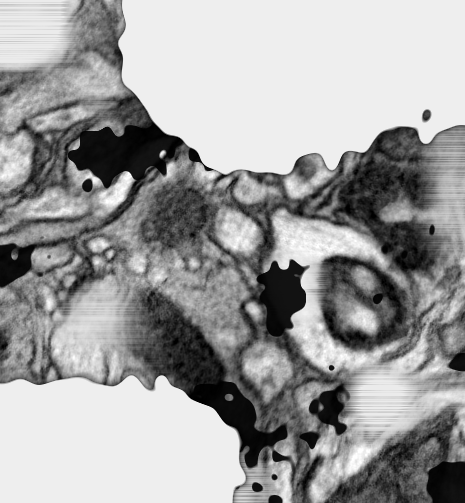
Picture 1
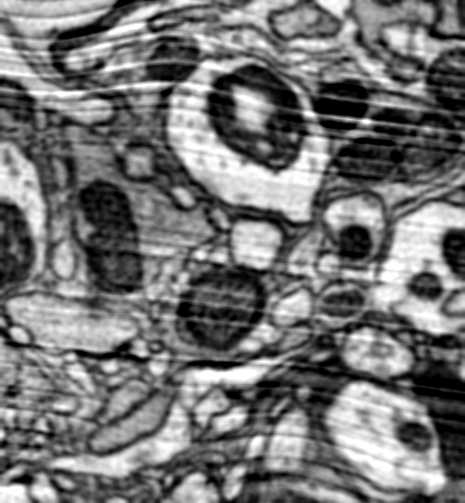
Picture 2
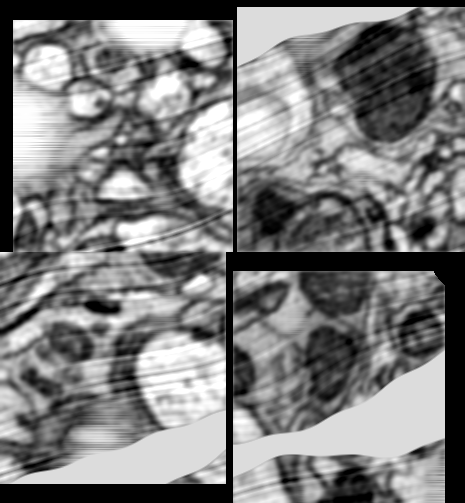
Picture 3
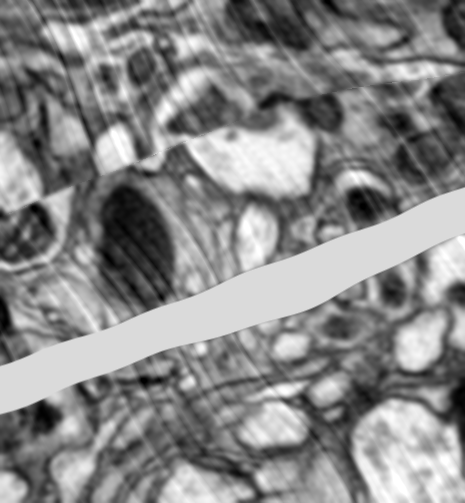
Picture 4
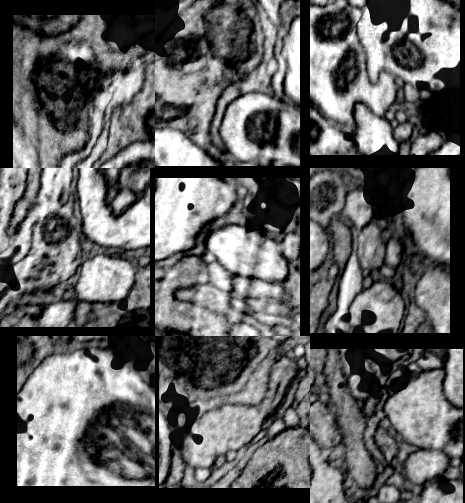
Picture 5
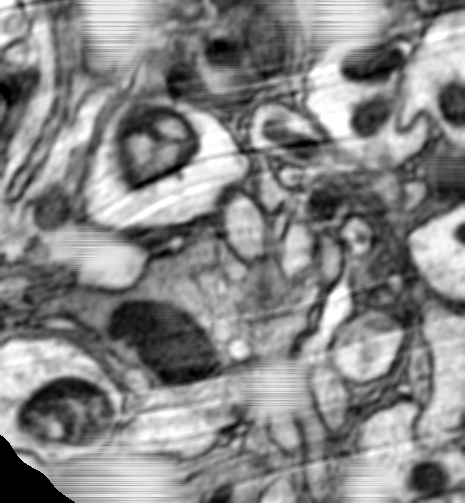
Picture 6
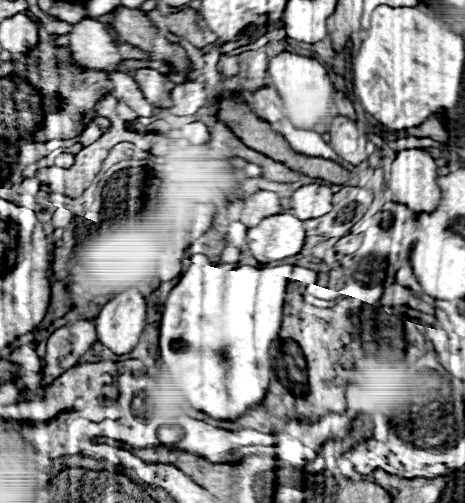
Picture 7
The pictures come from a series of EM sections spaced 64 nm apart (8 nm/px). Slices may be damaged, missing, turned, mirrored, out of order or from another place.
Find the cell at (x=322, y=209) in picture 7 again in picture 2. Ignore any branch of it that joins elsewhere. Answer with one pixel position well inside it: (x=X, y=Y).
(x=293, y=310)

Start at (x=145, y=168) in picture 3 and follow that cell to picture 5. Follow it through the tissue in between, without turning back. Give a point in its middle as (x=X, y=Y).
(x=394, y=254)

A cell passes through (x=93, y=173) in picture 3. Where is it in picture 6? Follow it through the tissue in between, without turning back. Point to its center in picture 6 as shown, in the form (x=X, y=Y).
(x=332, y=395)

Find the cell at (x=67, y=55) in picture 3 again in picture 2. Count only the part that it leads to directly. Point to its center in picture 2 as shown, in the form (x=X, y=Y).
(x=257, y=243)

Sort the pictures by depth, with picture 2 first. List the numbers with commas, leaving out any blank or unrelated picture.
2, 1, 6, 5, 4, 7, 3

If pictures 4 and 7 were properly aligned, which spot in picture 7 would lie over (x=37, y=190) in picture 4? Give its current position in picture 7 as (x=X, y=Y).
(x=41, y=300)

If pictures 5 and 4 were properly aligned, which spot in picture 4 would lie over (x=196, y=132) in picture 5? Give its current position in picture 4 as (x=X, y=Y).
(x=329, y=153)

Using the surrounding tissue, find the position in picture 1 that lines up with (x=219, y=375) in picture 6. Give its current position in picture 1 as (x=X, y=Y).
(x=117, y=291)

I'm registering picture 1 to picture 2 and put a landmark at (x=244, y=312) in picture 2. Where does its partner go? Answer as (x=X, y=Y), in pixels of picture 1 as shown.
(x=187, y=198)

